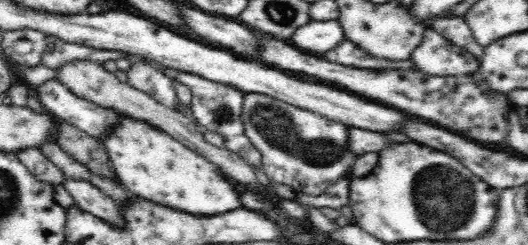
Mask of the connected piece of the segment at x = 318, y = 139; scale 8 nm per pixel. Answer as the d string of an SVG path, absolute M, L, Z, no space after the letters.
M262 93L244 94L242 120L245 134L262 154L262 168L268 179L290 185L296 194L322 195L332 183L350 174L351 165L358 158L348 149L347 125Z

